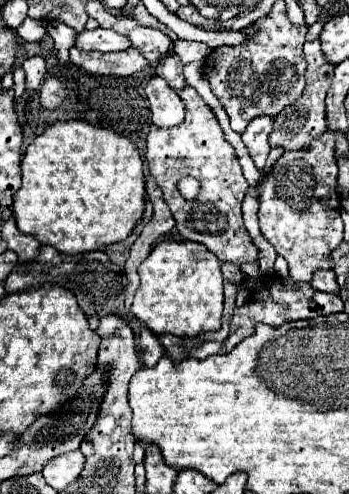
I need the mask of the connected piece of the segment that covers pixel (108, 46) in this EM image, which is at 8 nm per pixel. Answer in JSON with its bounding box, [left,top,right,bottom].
[75,29,129,51]

